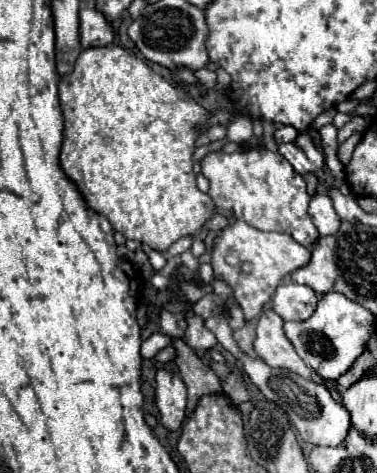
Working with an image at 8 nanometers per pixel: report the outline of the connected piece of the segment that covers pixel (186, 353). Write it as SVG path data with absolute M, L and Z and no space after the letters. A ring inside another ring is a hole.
M172 337L172 347L176 349L174 363L176 363L178 371L180 371L182 381L188 387L188 411L186 413L190 415L202 395L210 395L210 393L220 393L222 391L220 379L216 377L216 373L210 367L206 367L198 359L194 349L188 347L182 339Z

